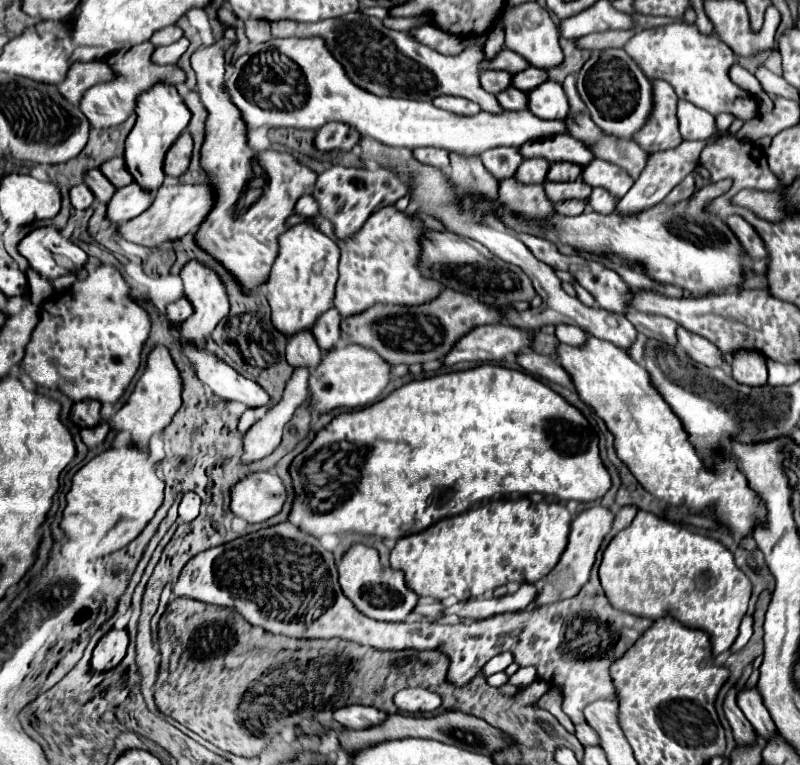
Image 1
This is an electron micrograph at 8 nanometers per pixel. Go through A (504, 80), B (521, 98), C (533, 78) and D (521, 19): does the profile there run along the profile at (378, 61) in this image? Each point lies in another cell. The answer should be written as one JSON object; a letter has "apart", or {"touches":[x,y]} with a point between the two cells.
{"A":{"touches":[483,86]},"B":{"touches":[499,103]},"C":"apart","D":"apart"}

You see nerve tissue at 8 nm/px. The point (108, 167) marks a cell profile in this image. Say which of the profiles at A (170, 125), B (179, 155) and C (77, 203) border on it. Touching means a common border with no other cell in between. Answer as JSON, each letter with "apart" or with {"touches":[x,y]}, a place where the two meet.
{"A":{"touches":[128,169]},"B":"apart","C":"apart"}

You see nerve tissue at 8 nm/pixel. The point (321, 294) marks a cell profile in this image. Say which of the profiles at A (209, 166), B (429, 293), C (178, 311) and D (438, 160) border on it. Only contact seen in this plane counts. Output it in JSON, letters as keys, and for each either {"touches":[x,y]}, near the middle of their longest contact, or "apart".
{"A":{"touches":[275,258]},"B":{"touches":[338,272]},"C":"apart","D":"apart"}

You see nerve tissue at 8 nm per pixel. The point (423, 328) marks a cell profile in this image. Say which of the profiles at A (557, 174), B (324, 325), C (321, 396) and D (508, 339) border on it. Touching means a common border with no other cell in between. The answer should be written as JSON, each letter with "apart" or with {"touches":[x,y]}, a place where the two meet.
{"A":"apart","B":{"touches":[339,329]},"C":{"touches":[369,349]},"D":{"touches":[466,334]}}

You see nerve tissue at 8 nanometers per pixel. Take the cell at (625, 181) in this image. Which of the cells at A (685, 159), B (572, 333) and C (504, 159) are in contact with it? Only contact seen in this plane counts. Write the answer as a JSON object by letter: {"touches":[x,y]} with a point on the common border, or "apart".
{"A":{"touches":[628,189]},"B":"apart","C":"apart"}

